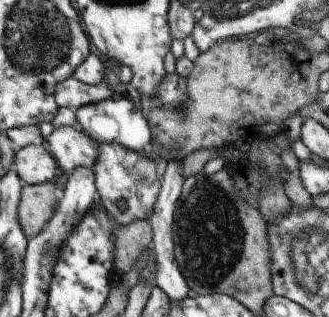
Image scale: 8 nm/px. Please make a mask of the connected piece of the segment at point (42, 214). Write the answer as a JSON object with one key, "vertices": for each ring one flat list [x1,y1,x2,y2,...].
{"vertices":[[54,180,40,185,24,185,19,199,19,222,27,238,38,235,51,220,60,193]]}

